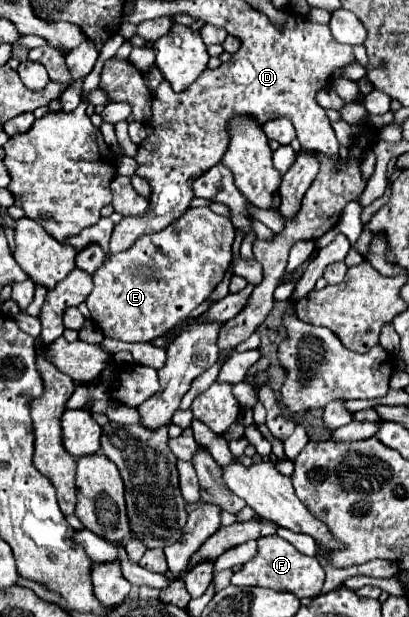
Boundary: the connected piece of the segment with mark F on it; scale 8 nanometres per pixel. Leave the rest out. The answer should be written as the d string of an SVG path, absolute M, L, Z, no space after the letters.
M268 535L257 540L257 555L244 565L242 571L236 571L232 575L232 585L246 587L270 587L276 591L292 591L294 595L302 597L316 597L322 591L322 585L326 581L324 569L318 563L316 557L302 555L294 545L280 539L278 535Z

